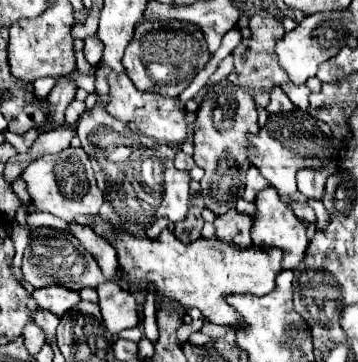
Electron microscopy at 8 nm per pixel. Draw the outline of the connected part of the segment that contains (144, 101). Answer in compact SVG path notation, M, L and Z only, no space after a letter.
M122 74L122 76L110 76L108 78L110 84L110 106L108 112L116 118L120 118L122 122L134 122L136 128L154 138L160 144L182 144L188 138L190 132L190 124L186 122L186 108L180 104L180 98L162 98L160 94L154 92L140 92L136 90L136 86L132 84L132 80Z

